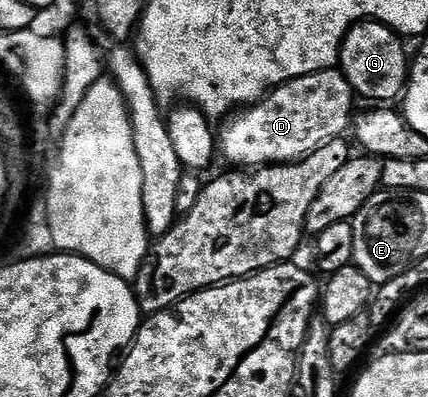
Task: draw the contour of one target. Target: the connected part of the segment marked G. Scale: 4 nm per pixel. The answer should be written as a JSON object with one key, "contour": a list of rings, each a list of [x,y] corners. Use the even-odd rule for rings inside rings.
{"contour":[[[364,21],[355,24],[349,34],[345,37],[343,48],[339,54],[339,67],[343,72],[343,76],[349,81],[351,90],[356,96],[367,99],[395,99],[398,100],[402,96],[406,85],[407,76],[409,74],[409,51],[403,48],[404,40],[396,35],[390,27],[386,27],[383,23],[374,21]]]}

